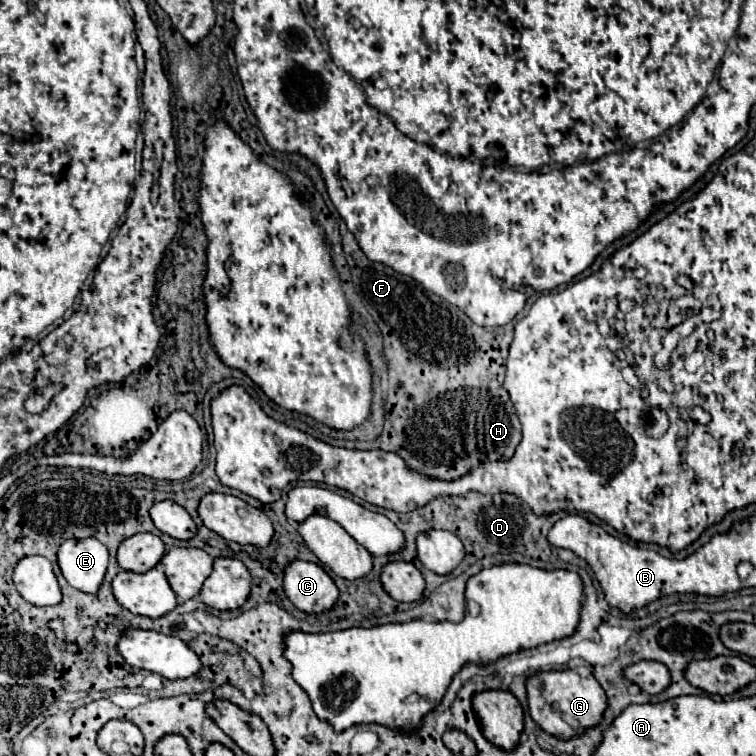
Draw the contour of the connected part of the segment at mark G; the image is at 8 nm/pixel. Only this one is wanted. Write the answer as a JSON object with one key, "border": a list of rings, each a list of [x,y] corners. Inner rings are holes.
{"border":[[[575,670],[563,672],[539,672],[527,680],[529,712],[535,724],[559,740],[569,740],[573,736],[583,736],[585,730],[595,728],[603,722],[603,712],[607,708],[607,696],[601,684],[593,678],[581,678]]]}

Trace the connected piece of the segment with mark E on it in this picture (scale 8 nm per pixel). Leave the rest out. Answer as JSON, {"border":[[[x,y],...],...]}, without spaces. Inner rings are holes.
{"border":[[[95,538],[67,540],[61,544],[59,568],[65,580],[87,594],[95,594],[107,572],[107,548]]]}

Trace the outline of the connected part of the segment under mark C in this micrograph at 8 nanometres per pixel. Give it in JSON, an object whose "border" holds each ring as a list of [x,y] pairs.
{"border":[[[295,560],[285,568],[283,588],[295,608],[307,614],[327,612],[339,598],[339,590],[331,576],[321,566],[303,560]]]}

